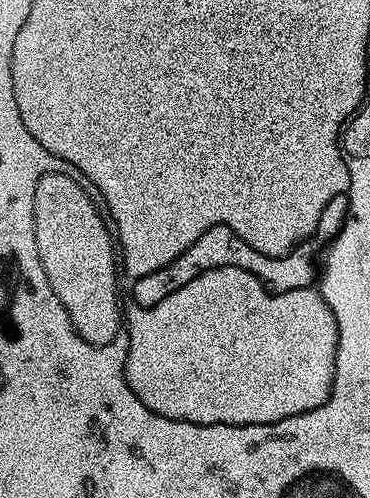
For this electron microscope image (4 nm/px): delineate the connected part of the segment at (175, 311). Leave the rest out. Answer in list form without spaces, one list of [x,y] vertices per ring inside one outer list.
[[[218,224],[210,228],[193,246],[189,246],[173,262],[169,262],[161,270],[150,272],[145,278],[134,281],[129,288],[129,299],[125,304],[125,327],[127,329],[127,346],[125,355],[125,378],[127,384],[142,400],[143,405],[162,416],[185,418],[191,422],[191,428],[275,428],[281,418],[293,418],[297,414],[309,414],[317,406],[327,401],[331,394],[331,380],[335,376],[335,351],[339,341],[339,328],[335,324],[287,324],[295,312],[291,312],[291,304],[299,304],[299,300],[251,300],[251,292],[231,292],[231,284],[227,284],[227,264],[235,264],[235,268],[251,268],[255,276],[263,276],[267,284],[279,283],[279,288],[298,288],[303,278],[303,269],[298,260],[284,265],[281,260],[262,256],[253,246],[249,246],[229,226]]]

